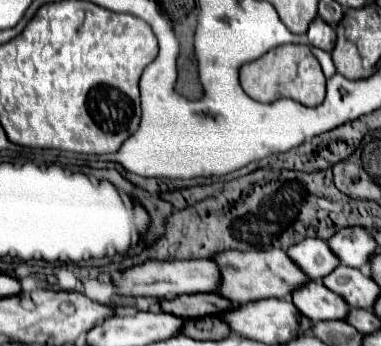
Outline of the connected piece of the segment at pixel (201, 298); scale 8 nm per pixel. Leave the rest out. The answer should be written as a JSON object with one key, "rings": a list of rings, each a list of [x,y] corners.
{"rings":[[[197,293],[197,295],[183,295],[175,299],[159,299],[159,307],[165,313],[175,313],[177,317],[203,317],[215,315],[231,309],[231,301],[223,299],[217,293]]]}

